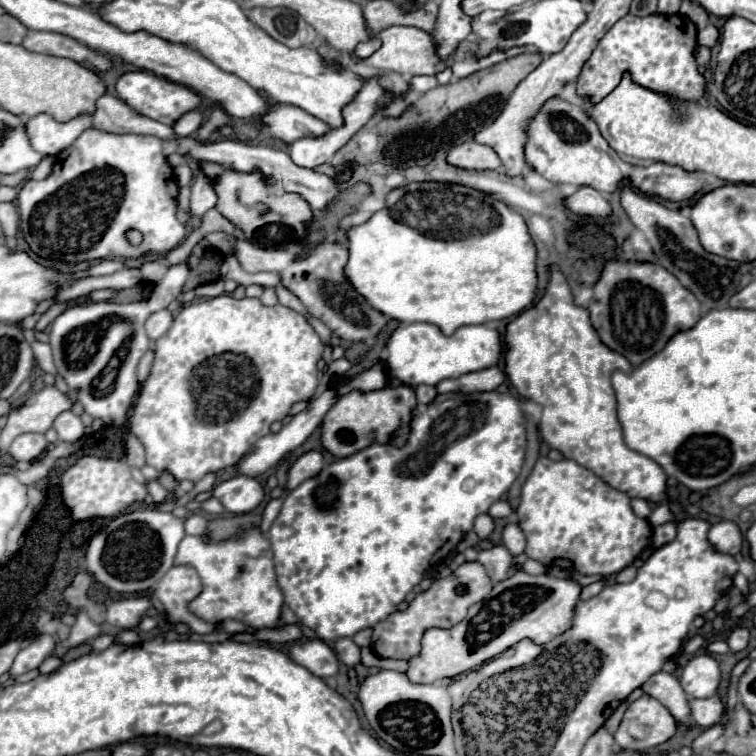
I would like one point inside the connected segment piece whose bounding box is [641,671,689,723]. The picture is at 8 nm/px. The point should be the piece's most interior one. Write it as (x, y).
(663, 686)

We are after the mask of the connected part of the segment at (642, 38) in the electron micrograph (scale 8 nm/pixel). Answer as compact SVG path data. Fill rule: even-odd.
M625 15L599 41L577 81L577 95L587 97L585 103L601 101L621 81L623 71L631 71L635 83L667 93L671 97L699 101L703 97L705 79L697 71L693 49L697 45L697 29L685 15Z

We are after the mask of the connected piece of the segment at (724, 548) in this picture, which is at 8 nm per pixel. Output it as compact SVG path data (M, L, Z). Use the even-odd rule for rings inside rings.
M719 521L711 525L707 539L717 553L737 555L743 547L743 535L733 521Z

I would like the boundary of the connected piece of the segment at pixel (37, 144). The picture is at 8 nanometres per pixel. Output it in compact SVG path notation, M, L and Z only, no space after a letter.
M81 113L67 123L59 123L49 115L37 115L27 121L27 133L31 137L31 145L41 155L57 155L63 149L71 147L77 137L93 125L93 115Z

